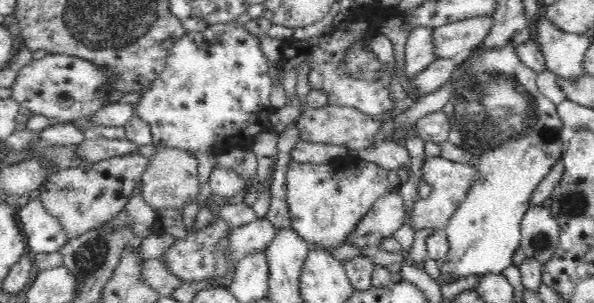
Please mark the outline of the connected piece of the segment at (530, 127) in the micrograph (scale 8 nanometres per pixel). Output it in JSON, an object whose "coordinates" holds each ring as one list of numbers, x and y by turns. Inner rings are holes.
{"coordinates":[[513,45,484,51,473,49,462,57,468,57,466,62,469,69,455,84,455,94,443,111,451,124,447,141,469,152,468,164,476,168,477,176,465,201,446,226,450,249,440,262,436,279,439,284,452,283,469,274,499,274,513,264,513,254,520,247,522,238,521,222,530,208,531,195,553,165,562,158,566,146,566,135,557,106,539,91,539,74,523,64]]}

